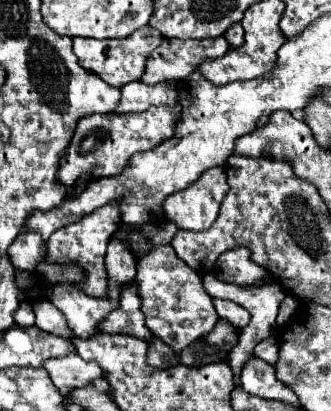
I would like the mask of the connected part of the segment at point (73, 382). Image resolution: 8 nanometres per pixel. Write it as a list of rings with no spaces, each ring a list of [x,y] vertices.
[[[75,352],[67,354],[63,358],[51,358],[43,364],[43,368],[49,372],[51,382],[61,392],[69,392],[71,388],[93,384],[99,378],[103,378],[103,370],[99,370],[99,366],[95,366],[95,362],[85,362]]]

